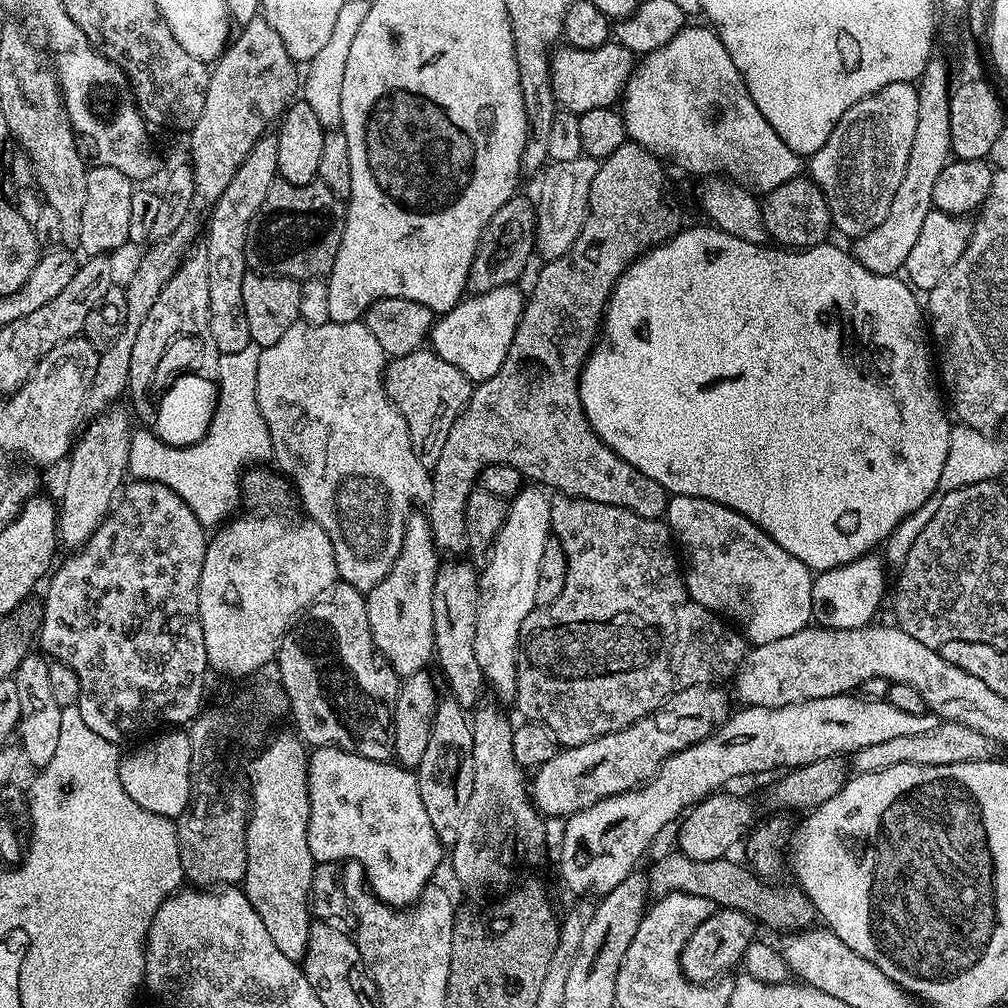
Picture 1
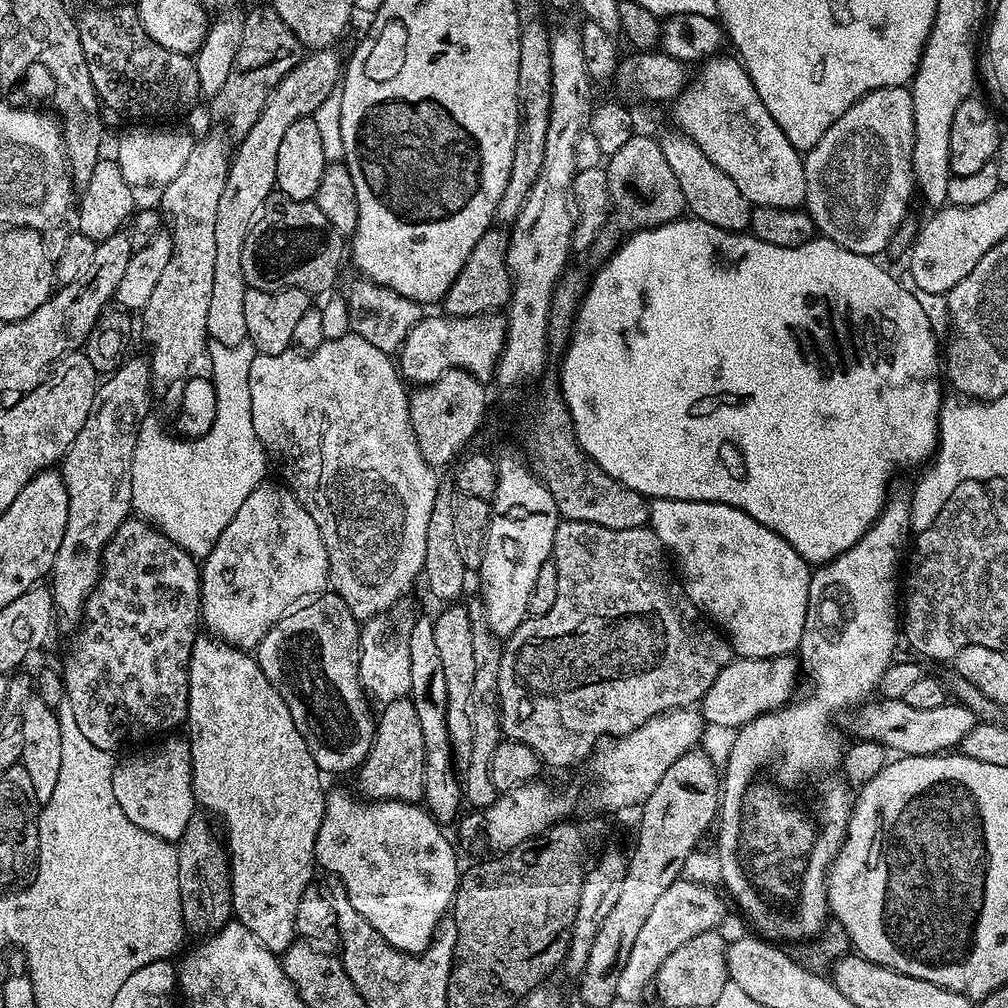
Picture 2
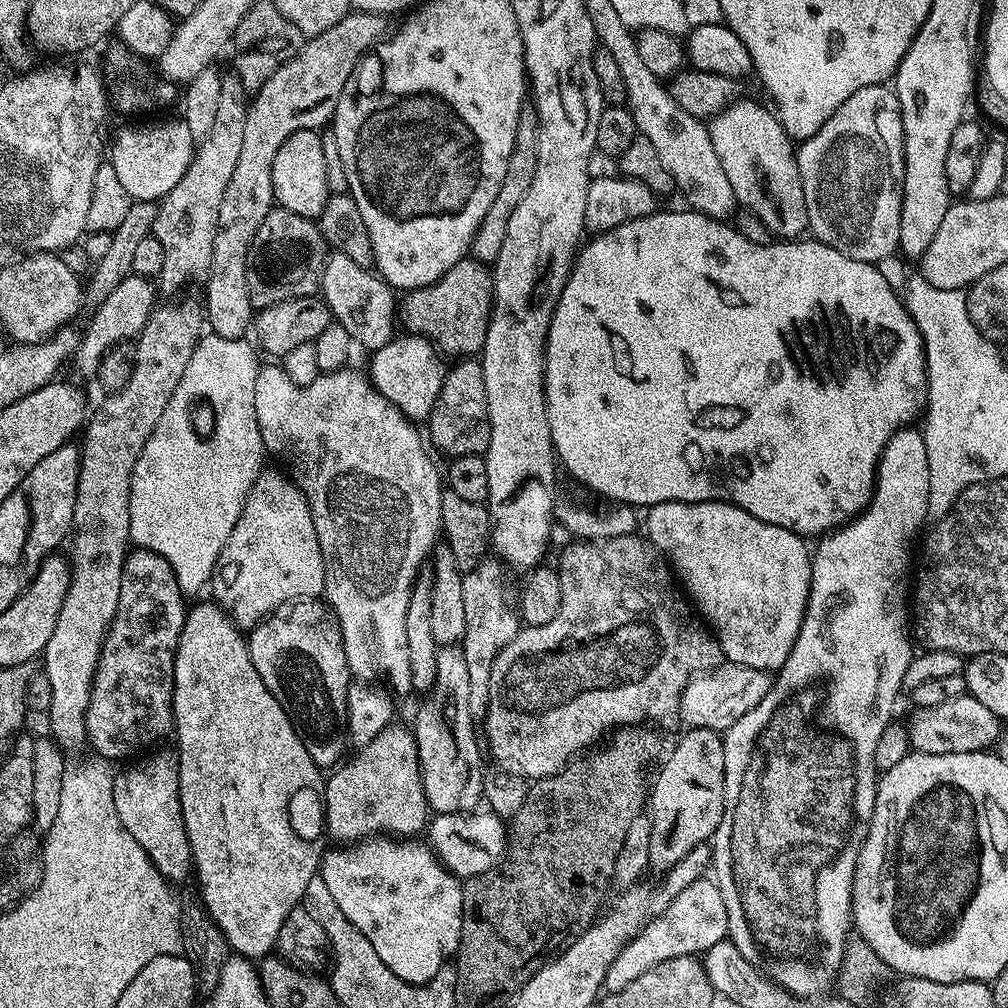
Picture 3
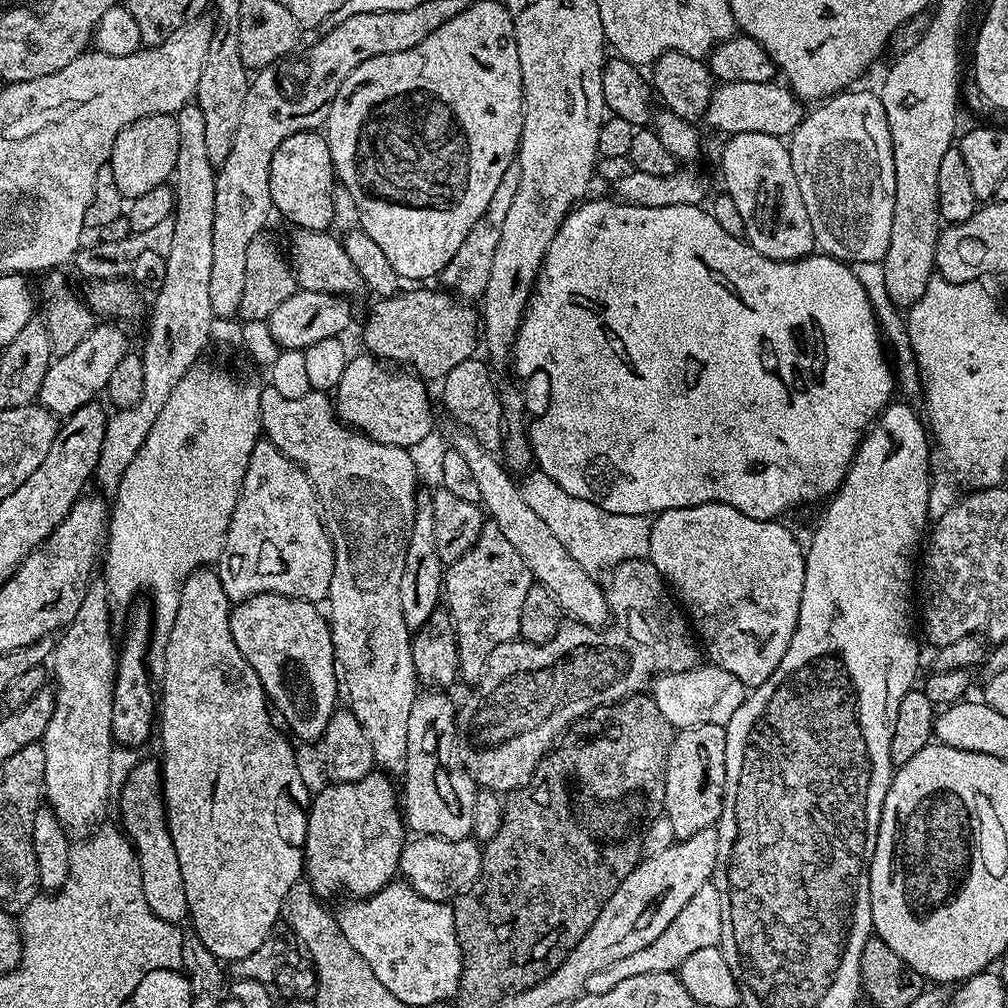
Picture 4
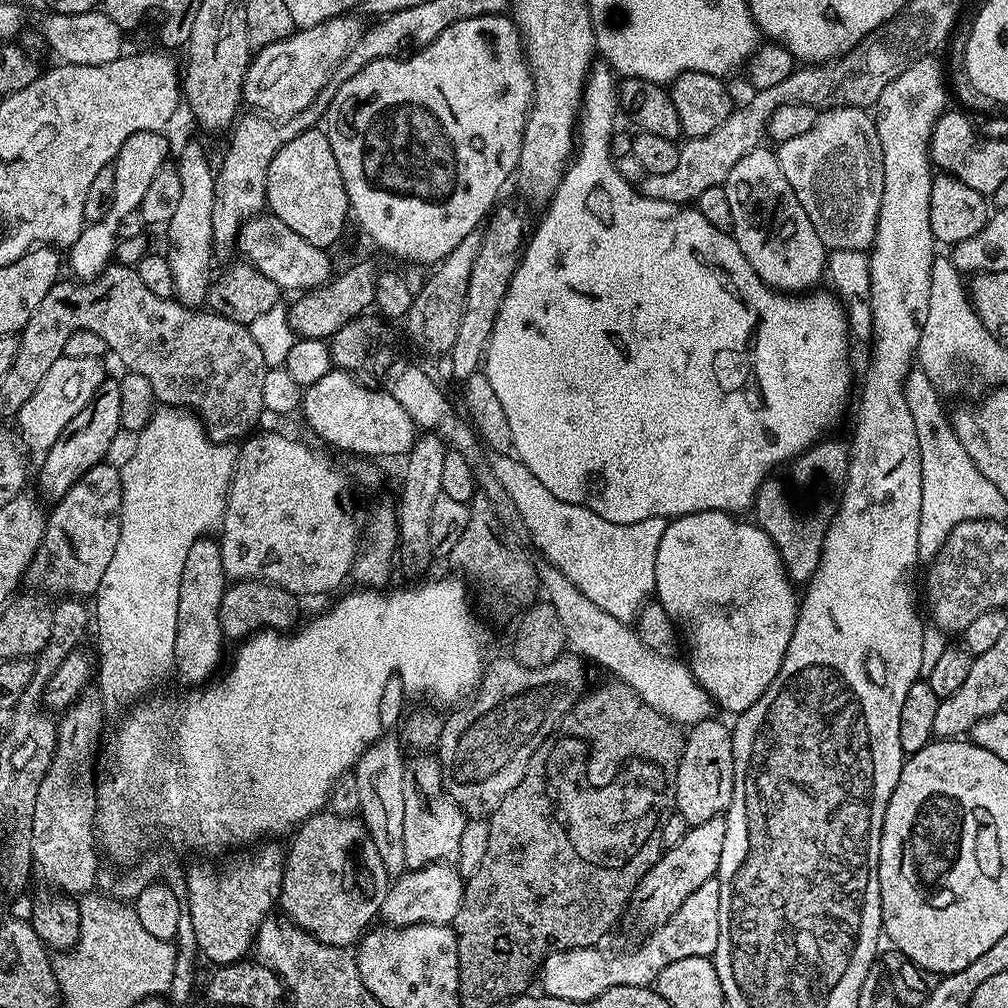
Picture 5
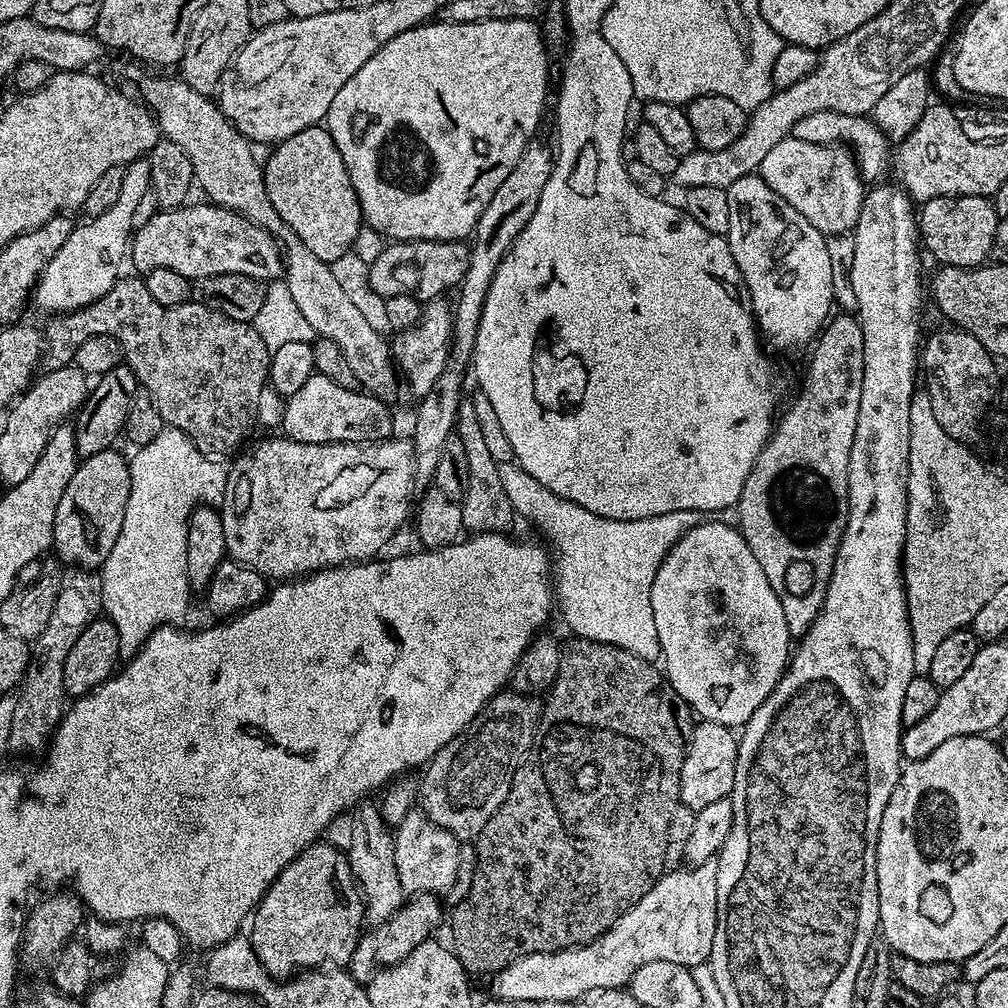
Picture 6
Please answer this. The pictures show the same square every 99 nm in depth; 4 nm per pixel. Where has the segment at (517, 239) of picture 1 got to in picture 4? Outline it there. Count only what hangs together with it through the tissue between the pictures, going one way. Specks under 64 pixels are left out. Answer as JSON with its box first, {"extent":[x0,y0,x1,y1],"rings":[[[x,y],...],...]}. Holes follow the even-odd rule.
{"extent":[364,286,482,382],"rings":[[[412,286],[412,288],[407,292],[407,290],[401,290],[396,293],[395,296],[386,296],[375,301],[376,305],[368,312],[368,321],[364,324],[364,344],[371,355],[379,358],[384,362],[391,362],[396,366],[407,366],[411,371],[415,372],[417,376],[423,378],[425,381],[436,382],[443,381],[445,376],[450,374],[450,370],[454,370],[454,366],[458,366],[458,362],[466,362],[467,360],[473,359],[477,355],[476,344],[478,348],[478,341],[482,336],[482,320],[476,312],[472,309],[473,305],[471,303],[465,302],[457,298],[453,293],[447,290],[439,290],[440,292],[435,292],[434,289],[428,288],[432,286]]]}

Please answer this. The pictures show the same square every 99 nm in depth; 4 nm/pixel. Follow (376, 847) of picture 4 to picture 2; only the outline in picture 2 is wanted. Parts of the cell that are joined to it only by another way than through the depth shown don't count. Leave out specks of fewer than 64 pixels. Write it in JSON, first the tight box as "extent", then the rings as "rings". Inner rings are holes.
{"extent":[358,698,426,802],"rings":[[[405,698],[403,700],[392,701],[389,704],[383,705],[379,709],[378,719],[376,721],[376,737],[370,746],[370,754],[366,754],[364,763],[358,769],[360,775],[360,792],[361,797],[367,798],[369,801],[373,800],[406,800],[409,802],[420,802],[424,799],[424,763],[426,762],[426,746],[422,742],[422,725],[418,722],[418,710],[414,710],[411,699]]]}

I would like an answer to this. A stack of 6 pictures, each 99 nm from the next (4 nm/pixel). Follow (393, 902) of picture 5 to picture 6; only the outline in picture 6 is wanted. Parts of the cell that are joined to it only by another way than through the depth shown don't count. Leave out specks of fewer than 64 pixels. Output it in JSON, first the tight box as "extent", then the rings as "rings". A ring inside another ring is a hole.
{"extent":[350,892,446,985],"rings":[[[417,892],[411,898],[405,899],[403,906],[394,913],[389,920],[381,920],[375,926],[369,927],[361,935],[356,944],[356,949],[352,955],[350,971],[353,978],[359,984],[367,985],[374,973],[379,972],[382,966],[397,964],[414,950],[423,940],[429,939],[432,932],[440,924],[440,919],[445,919],[446,908],[442,903],[441,897],[430,892]],[[444,908],[445,912],[444,912]],[[369,931],[369,932],[368,932]]]}

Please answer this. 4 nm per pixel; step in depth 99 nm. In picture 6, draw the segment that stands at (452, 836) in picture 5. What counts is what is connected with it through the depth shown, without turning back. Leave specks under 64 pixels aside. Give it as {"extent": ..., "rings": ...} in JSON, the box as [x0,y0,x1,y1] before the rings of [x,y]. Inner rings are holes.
{"extent":[394,810,461,894],"rings":[[[413,810],[405,820],[394,828],[394,864],[398,866],[398,882],[406,894],[430,892],[444,894],[450,886],[454,886],[454,878],[458,874],[458,858],[460,857],[461,841],[450,830],[442,825],[430,822],[428,817],[419,810]]]}

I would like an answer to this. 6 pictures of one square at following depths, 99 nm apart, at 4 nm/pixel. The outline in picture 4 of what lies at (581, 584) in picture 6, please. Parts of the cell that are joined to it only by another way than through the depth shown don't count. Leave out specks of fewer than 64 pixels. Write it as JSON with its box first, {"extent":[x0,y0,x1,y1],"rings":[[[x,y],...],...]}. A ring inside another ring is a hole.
{"extent":[520,470,652,574],"rings":[[[532,470],[520,484],[521,494],[524,495],[527,506],[530,506],[555,537],[562,542],[571,557],[588,572],[600,574],[619,566],[627,560],[645,559],[650,550],[650,530],[652,520],[647,516],[634,514],[610,514],[594,502],[574,498],[574,494],[566,494],[554,478],[544,472]]]}

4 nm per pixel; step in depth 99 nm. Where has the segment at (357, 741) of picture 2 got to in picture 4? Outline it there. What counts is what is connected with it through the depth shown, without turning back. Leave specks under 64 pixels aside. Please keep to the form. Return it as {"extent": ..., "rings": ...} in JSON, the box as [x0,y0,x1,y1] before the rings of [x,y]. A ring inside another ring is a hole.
{"extent":[230,592,338,741],"rings":[[[263,592],[251,596],[249,600],[239,601],[230,614],[230,634],[234,634],[234,643],[238,650],[242,650],[242,658],[250,662],[254,674],[258,674],[260,684],[264,687],[264,695],[268,697],[271,707],[277,713],[284,712],[284,720],[289,728],[287,731],[297,741],[319,741],[331,720],[332,713],[338,708],[338,665],[336,651],[332,645],[332,630],[325,613],[321,609],[319,612],[316,608],[319,607],[311,600],[292,600],[282,594]]]}

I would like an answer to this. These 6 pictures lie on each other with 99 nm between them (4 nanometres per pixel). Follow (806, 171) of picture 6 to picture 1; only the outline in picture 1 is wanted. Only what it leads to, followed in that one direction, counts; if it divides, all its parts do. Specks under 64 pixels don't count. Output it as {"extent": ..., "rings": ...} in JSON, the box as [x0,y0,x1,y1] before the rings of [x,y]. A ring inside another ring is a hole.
{"extent":[810,82,918,238],"rings":[[[890,82],[886,86],[882,86],[882,90],[862,98],[862,102],[850,106],[850,110],[846,110],[846,114],[842,114],[842,118],[834,126],[830,138],[826,138],[824,145],[810,157],[810,164],[812,164],[810,179],[817,184],[826,198],[828,209],[832,215],[832,228],[835,231],[840,231],[844,236],[849,236],[849,238],[865,236],[870,230],[874,230],[874,226],[878,226],[878,222],[882,222],[882,218],[886,218],[886,214],[890,214],[890,202],[894,202],[894,194],[898,191],[898,185],[902,183],[902,174],[906,174],[906,161],[910,159],[910,146],[914,146],[914,129],[918,127],[918,94],[916,89],[917,85],[912,82]]]}

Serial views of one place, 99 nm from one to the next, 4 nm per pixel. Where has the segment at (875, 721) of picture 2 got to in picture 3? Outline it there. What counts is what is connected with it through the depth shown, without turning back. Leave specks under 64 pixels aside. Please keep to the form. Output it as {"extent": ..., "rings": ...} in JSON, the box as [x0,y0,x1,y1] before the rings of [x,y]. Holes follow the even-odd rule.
{"extent":[906,695,1002,754],"rings":[[[965,695],[962,698],[954,698],[951,702],[945,702],[943,706],[926,706],[925,708],[916,708],[913,716],[906,720],[908,730],[909,745],[915,751],[922,754],[966,754],[967,752],[983,752],[991,749],[999,741],[1002,731],[1002,721],[978,698]]]}

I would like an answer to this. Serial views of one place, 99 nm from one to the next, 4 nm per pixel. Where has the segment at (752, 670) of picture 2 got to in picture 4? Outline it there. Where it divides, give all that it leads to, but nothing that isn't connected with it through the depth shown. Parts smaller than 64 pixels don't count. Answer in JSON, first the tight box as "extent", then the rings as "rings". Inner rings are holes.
{"extent":[650,662,746,729],"rings":[[[708,662],[703,666],[688,668],[684,672],[665,672],[657,675],[651,685],[650,695],[658,710],[662,710],[662,718],[666,718],[666,722],[670,722],[673,729],[707,724],[727,726],[730,718],[734,718],[734,710],[742,706],[746,686],[741,680],[734,678],[734,674]]]}

